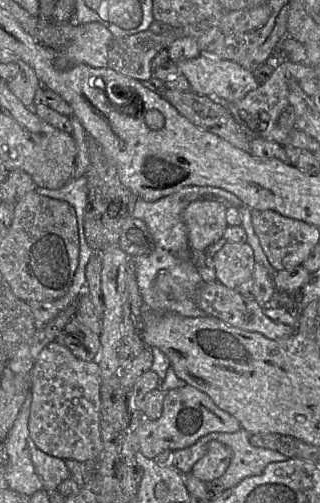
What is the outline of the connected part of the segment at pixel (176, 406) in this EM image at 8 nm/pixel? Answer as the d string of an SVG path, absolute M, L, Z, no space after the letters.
M186 384L165 393L161 416L156 420L144 419L135 434L139 451L148 459L159 453L179 450L193 445L199 438L212 433L235 433L241 428L239 421L215 405L205 393Z

